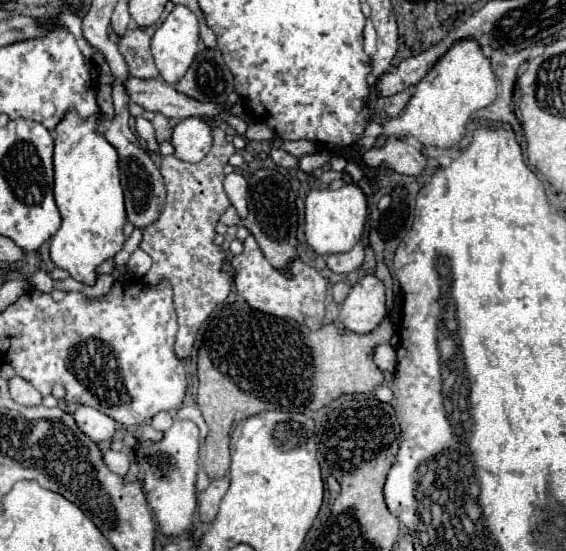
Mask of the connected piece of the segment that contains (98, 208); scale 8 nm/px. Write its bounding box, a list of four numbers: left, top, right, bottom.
[51,112,127,286]

